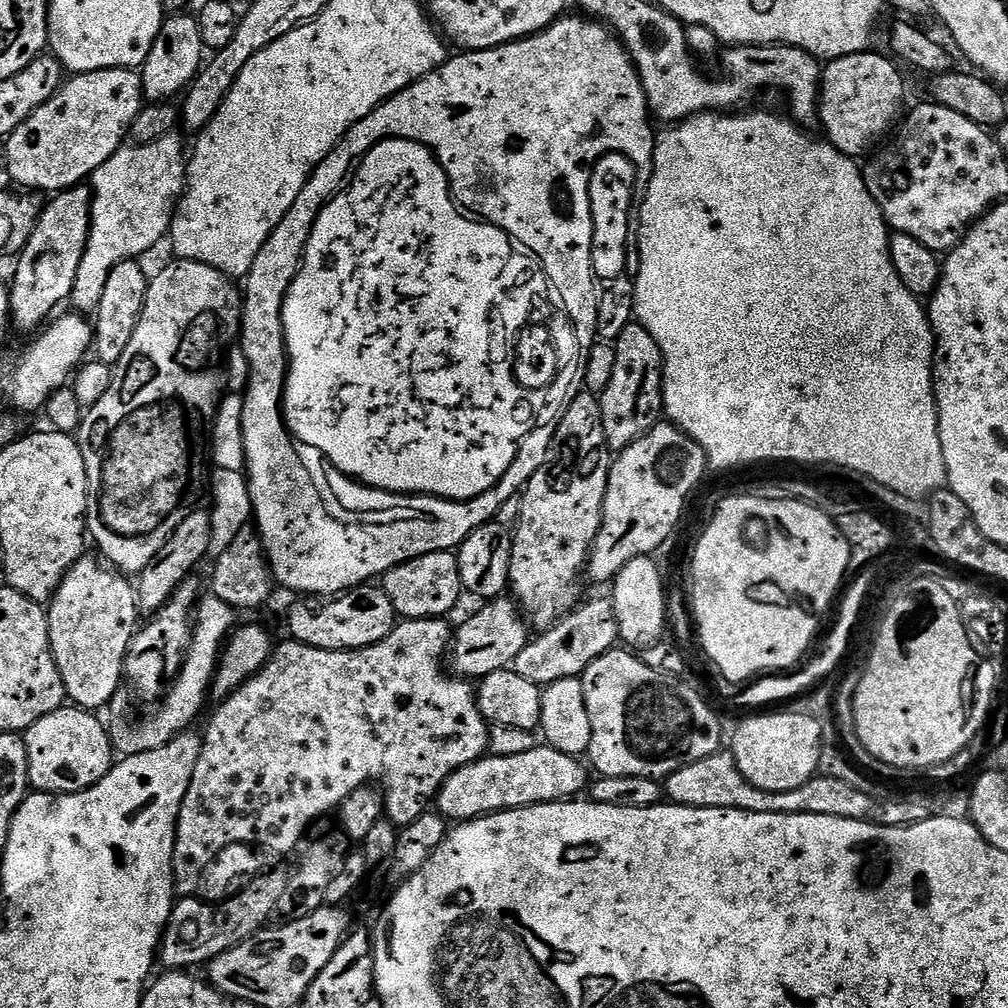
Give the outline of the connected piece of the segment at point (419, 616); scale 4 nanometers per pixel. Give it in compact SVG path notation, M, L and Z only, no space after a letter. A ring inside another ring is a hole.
M452 550L431 552L384 573L382 587L390 598L397 617L405 620L435 620L449 615L447 612L459 602L460 596L462 597L460 567L456 557L457 553Z

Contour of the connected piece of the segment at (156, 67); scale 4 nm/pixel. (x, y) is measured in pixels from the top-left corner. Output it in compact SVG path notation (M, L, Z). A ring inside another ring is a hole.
M172 14L165 19L157 40L153 44L153 49L150 50L143 64L142 87L149 101L168 102L179 97L196 79L197 72L205 63L206 49L202 42L202 34L198 30L196 16L188 15Z

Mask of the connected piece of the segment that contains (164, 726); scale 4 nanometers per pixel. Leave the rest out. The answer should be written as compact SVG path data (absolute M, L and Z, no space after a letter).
M211 594L201 595L200 602L194 609L194 627L188 657L184 660L182 670L159 701L160 709L149 720L140 720L137 724L120 720L116 725L111 725L112 747L121 757L142 754L166 746L166 742L170 742L181 732L189 731L195 725L192 723L195 722L196 715L203 710L204 703L210 700L216 665L220 663L222 649L230 633L237 627L236 616L238 616L237 609L222 602L222 598Z

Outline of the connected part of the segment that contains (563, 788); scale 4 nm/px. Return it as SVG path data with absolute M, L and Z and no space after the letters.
M537 746L526 753L510 757L485 755L483 758L459 768L446 778L440 788L438 811L449 822L476 820L492 812L505 812L535 804L555 804L557 800L570 800L589 787L589 769L583 759L562 754L547 746Z

